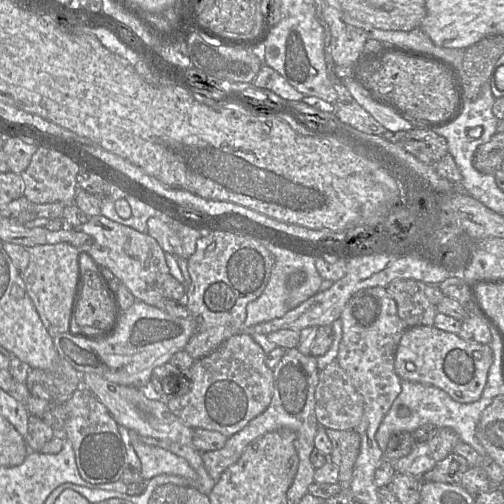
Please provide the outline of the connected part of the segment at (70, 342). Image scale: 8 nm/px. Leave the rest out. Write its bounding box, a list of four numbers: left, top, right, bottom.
[53,300,196,390]

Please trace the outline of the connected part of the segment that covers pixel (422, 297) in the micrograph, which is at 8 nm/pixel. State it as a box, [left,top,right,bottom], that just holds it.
[386,279,438,328]

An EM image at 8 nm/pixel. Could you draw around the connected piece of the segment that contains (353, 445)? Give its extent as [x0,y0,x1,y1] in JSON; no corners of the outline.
[326,428,360,485]

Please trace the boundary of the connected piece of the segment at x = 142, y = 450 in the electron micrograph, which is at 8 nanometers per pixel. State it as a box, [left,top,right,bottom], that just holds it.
[129,431,197,482]

